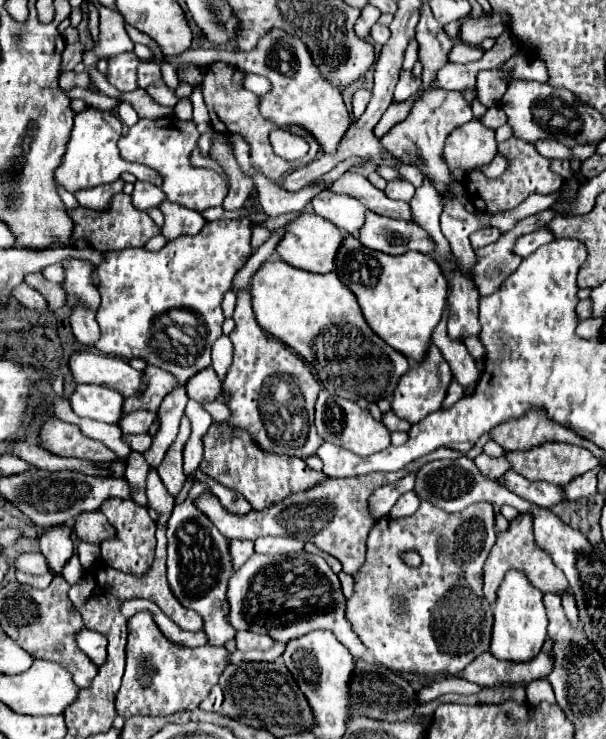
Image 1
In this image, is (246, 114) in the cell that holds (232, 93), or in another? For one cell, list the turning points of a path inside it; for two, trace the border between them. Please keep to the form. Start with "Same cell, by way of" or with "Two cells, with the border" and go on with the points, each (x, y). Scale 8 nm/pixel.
Same cell, by way of (235, 106)

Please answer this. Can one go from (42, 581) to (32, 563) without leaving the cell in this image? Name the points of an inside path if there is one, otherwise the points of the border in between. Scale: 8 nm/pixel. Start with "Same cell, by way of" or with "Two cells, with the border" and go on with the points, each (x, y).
Two cells, with the border (17, 571), (28, 573), (31, 575), (44, 575), (49, 571)

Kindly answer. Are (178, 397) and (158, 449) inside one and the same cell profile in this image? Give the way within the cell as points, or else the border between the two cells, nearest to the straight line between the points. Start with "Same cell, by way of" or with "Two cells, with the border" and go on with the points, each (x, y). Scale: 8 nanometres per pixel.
Same cell, by way of (175, 413)

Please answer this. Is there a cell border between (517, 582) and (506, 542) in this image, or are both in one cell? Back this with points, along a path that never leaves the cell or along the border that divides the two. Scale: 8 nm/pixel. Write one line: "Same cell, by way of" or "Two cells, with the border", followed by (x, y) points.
Two cells, with the border (492, 606), (496, 603), (497, 589), (500, 587), (505, 573), (513, 569), (525, 572), (529, 581), (535, 588), (539, 588), (543, 594)

